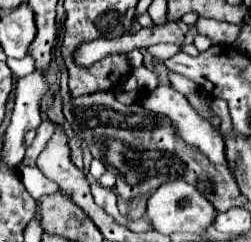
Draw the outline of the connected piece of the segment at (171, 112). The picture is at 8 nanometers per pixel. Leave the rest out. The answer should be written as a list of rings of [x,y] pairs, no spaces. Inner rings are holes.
[[[158,85],[156,89],[152,89],[152,91],[148,91],[148,93],[140,93],[138,97],[140,97],[140,103],[144,101],[144,103],[142,103],[144,109],[148,109],[148,111],[156,111],[156,113],[162,113],[164,117],[168,117],[170,123],[174,125],[176,135],[178,135],[180,139],[184,139],[188,145],[198,147],[198,149],[200,149],[212,163],[220,163],[220,165],[226,163],[226,155],[224,155],[224,139],[222,139],[222,135],[214,129],[214,125],[212,125],[208,119],[204,119],[204,117],[202,117],[202,115],[188,103],[188,99],[186,99],[182,93],[174,91],[172,87]]]

